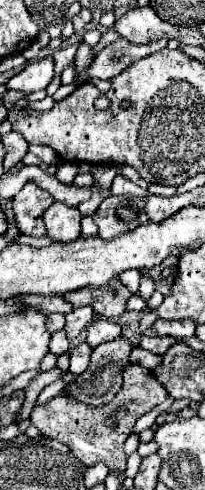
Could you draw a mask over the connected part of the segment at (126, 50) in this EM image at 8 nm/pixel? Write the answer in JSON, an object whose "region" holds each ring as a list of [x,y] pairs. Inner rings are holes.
{"region":[[[118,39],[116,43],[104,47],[98,53],[86,73],[86,79],[112,79],[122,73],[122,69],[126,69],[130,63],[164,49],[164,45],[164,41],[152,41],[148,45],[130,45],[128,41]]]}

